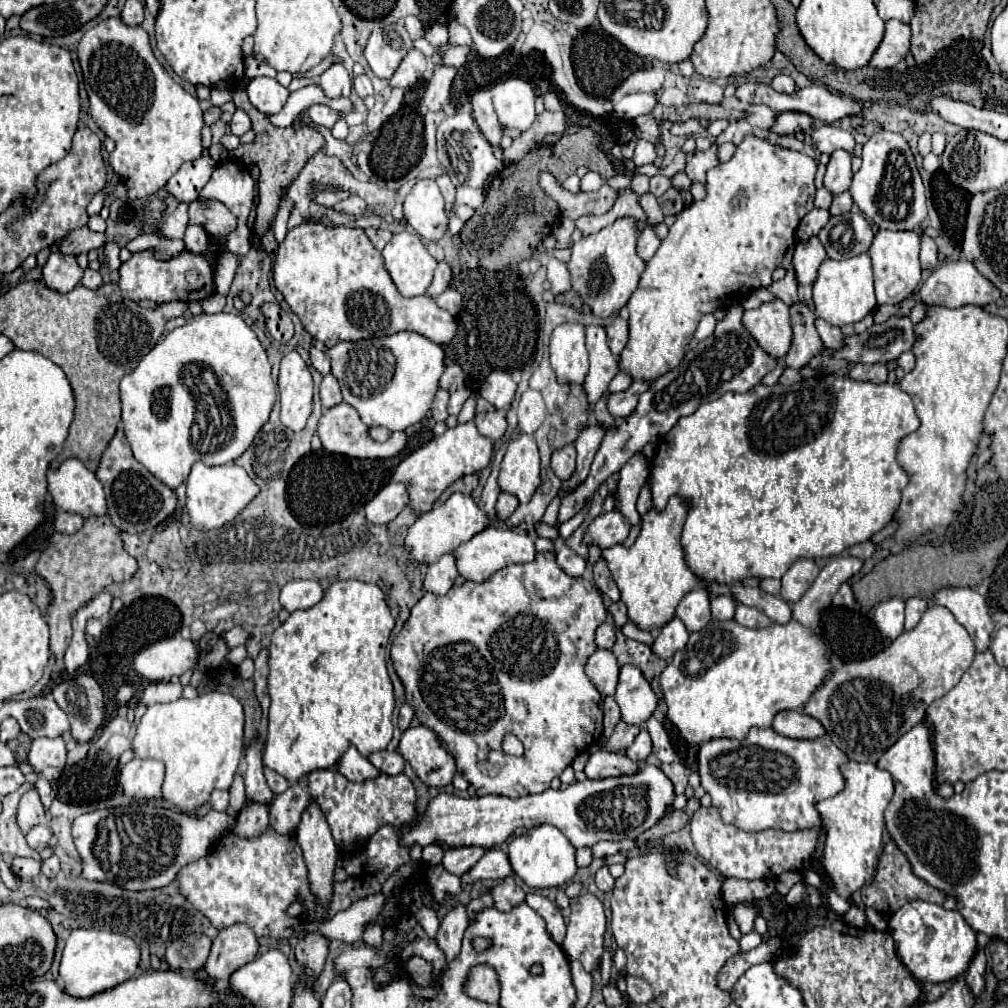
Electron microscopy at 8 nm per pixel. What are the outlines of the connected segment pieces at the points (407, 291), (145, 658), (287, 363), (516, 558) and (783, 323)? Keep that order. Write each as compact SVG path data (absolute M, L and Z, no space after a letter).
M414 231L396 233L382 249L386 269L404 297L424 295L432 283L436 259L428 253L420 235Z
M176 633L164 641L156 641L154 645L142 649L134 657L134 669L138 675L150 679L150 681L168 681L170 677L180 677L188 669L194 669L198 663L198 647L194 645L192 639L184 639Z
M296 351L284 355L280 363L278 391L280 421L292 431L302 431L312 413L312 375Z
M488 527L482 533L474 535L470 541L462 543L456 551L456 565L458 565L458 573L468 579L468 581L476 581L476 583L484 583L492 577L492 573L514 565L514 563L532 563L536 559L536 549L534 549L534 541L530 535L526 533L516 533L514 529L496 529L496 527Z
M780 299L744 311L742 325L758 341L758 345L772 357L784 357L792 343L792 327L788 305Z

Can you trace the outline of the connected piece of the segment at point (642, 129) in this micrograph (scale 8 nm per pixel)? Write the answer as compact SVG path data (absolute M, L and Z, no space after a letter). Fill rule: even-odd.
M640 115L634 119L634 127L636 127L636 135L640 139L646 139L654 145L660 145L660 129L658 129L658 123L654 117Z

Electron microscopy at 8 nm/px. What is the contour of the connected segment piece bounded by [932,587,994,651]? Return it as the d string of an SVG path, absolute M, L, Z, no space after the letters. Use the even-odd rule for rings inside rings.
M942 587L934 593L934 605L946 607L976 643L976 651L986 651L994 629L986 601L972 587Z

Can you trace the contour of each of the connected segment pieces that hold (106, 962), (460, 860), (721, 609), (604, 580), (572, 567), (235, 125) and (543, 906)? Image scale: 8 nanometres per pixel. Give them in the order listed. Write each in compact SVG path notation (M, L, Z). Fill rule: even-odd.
M74 929L64 947L58 981L64 985L66 993L74 997L90 997L134 977L138 965L140 947L130 937L104 929Z
M452 847L452 849L448 849L448 851L444 853L442 865L444 865L450 873L462 877L468 869L472 869L472 867L478 863L478 859L480 859L486 851L488 851L488 849L484 849L484 847Z
M720 595L720 597L712 599L710 603L712 603L712 619L720 619L720 621L726 621L726 619L732 619L732 617L734 617L734 609L736 609L736 603L732 601L732 597Z
M600 559L598 563L592 565L592 577L594 577L596 587L602 591L602 595L606 595L612 603L616 603L620 599L620 591L616 587L616 583L612 581L612 575L610 575L604 559Z
M556 541L556 561L558 565L572 577L580 577L586 569L586 559L580 557L576 551L564 545L564 541Z
M236 109L230 122L231 133L238 137L241 137L251 128L252 124L247 113L244 113L244 111L240 109Z
M528 893L526 903L546 921L546 927L548 927L552 939L560 945L564 941L564 933L566 933L566 923L564 923L560 909L548 897L542 897L538 893Z

